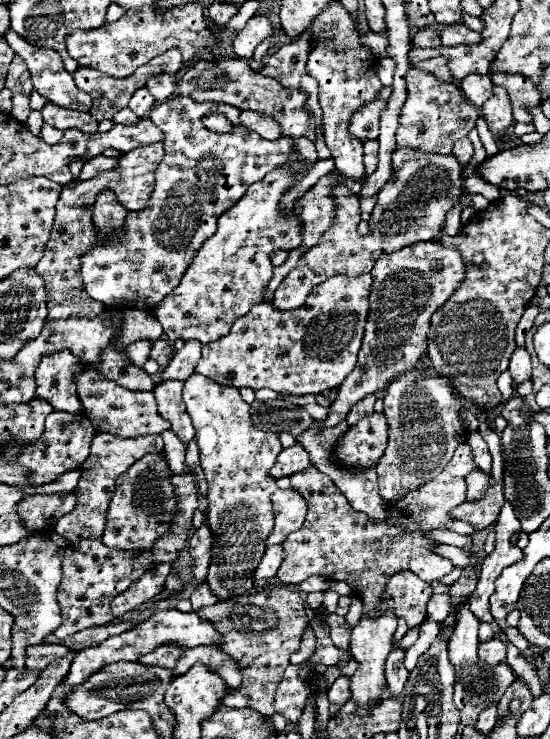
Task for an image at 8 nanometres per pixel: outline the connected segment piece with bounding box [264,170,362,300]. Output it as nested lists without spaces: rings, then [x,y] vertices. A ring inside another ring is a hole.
[[[332,170],[332,172],[328,172],[326,176],[322,176],[322,178],[316,182],[316,186],[312,186],[312,188],[306,192],[306,196],[304,196],[302,200],[298,200],[296,212],[298,212],[298,218],[302,218],[302,224],[306,224],[304,240],[302,240],[302,244],[300,244],[298,248],[294,248],[294,252],[290,252],[288,260],[286,260],[280,268],[276,268],[276,270],[274,270],[274,278],[272,278],[272,280],[270,280],[270,284],[268,284],[268,290],[266,290],[266,294],[264,294],[264,300],[272,300],[272,292],[280,286],[280,282],[286,278],[286,274],[288,274],[288,272],[290,272],[290,270],[298,264],[298,260],[302,258],[302,254],[304,254],[306,250],[310,250],[314,244],[318,244],[318,240],[322,238],[322,234],[326,232],[326,228],[330,228],[330,224],[334,222],[336,202],[334,202],[332,192],[334,192],[334,188],[336,188],[336,186],[346,186],[352,194],[358,194],[358,192],[360,192],[360,188],[362,188],[362,180],[346,178],[346,176],[342,176],[338,170]]]

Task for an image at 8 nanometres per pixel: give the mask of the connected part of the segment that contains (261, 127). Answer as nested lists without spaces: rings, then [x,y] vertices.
[[[244,110],[240,114],[240,126],[248,128],[248,130],[254,130],[258,132],[262,138],[270,138],[270,140],[276,140],[280,138],[280,128],[278,124],[274,124],[274,120],[258,114],[258,112],[250,112],[250,110]]]

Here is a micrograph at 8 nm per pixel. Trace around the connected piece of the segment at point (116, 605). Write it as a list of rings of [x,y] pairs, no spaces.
[[[168,564],[154,566],[154,570],[142,574],[134,584],[130,584],[130,588],[126,592],[118,594],[112,600],[114,620],[124,616],[126,612],[136,610],[138,606],[150,602],[154,596],[158,596],[164,590],[164,582],[166,582],[166,576],[170,574],[170,570],[172,570],[172,566],[168,566]]]

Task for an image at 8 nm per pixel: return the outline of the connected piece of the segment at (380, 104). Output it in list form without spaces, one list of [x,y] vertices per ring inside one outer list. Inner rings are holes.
[[[376,100],[374,104],[362,108],[362,112],[356,112],[354,120],[350,120],[350,132],[354,132],[354,136],[358,136],[358,140],[362,142],[370,138],[378,138],[378,122],[384,108],[386,108],[386,100]]]

